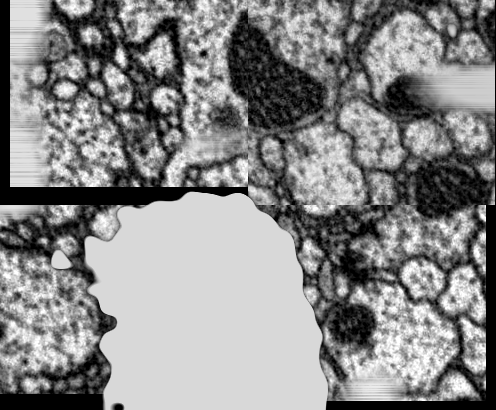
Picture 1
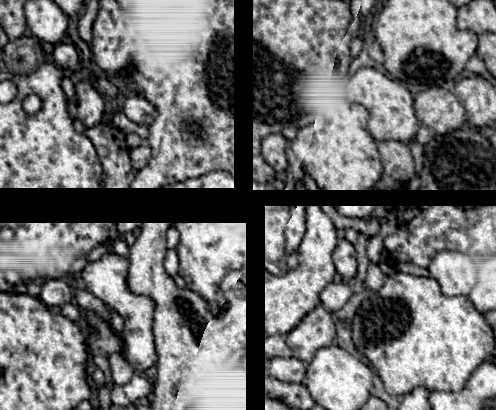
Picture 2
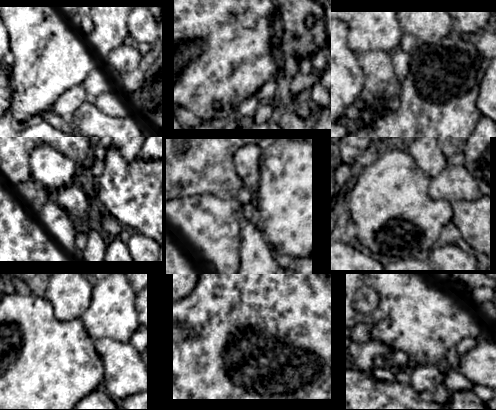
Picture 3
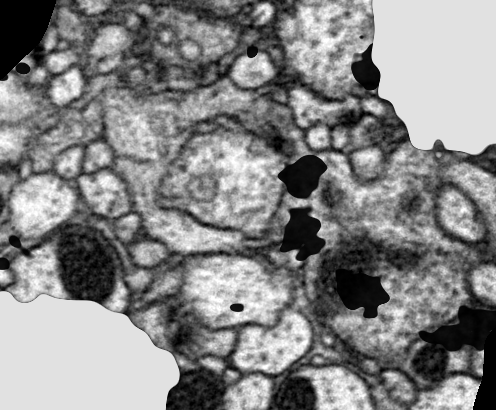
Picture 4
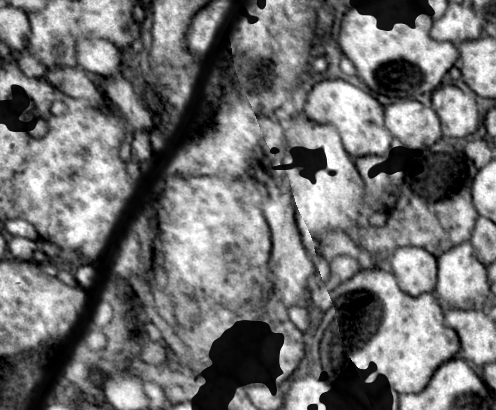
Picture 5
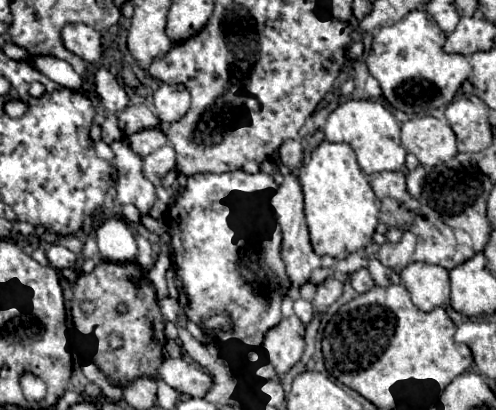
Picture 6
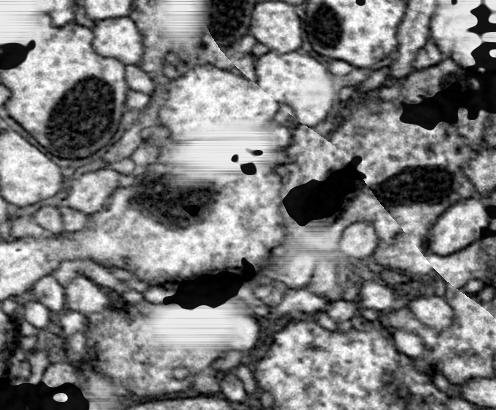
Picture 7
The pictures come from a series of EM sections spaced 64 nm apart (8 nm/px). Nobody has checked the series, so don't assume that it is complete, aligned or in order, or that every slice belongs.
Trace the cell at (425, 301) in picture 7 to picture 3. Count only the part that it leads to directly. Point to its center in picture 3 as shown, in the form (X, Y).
(51, 169)

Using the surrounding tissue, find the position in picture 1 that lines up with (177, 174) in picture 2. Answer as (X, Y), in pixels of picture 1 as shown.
(208, 159)

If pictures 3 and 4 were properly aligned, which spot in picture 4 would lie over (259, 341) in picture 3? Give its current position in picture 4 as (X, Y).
(372, 269)

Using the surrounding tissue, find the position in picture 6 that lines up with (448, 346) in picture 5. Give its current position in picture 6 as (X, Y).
(461, 361)

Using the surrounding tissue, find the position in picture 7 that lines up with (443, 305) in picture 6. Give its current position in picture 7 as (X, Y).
(93, 28)

